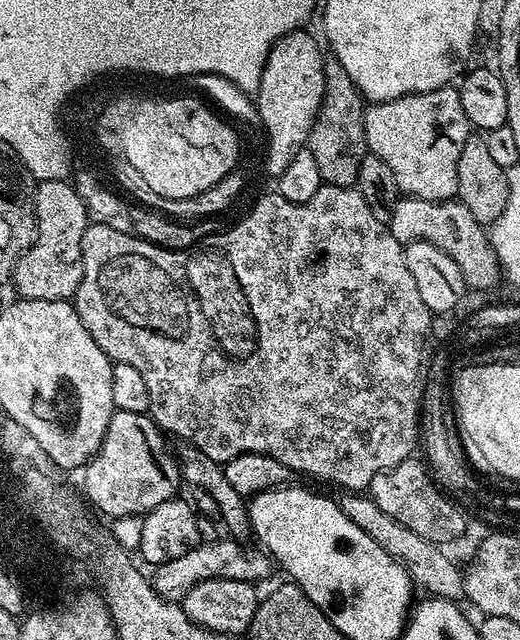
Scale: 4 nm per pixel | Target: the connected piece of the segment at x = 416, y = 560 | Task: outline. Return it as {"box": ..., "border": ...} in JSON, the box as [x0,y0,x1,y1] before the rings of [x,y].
{"box":[341,491,464,603],"border":[[[351,491],[344,497],[347,498],[342,498],[341,504],[345,515],[349,515],[349,519],[357,523],[357,527],[361,527],[361,531],[365,531],[365,535],[369,535],[373,543],[377,543],[377,547],[389,551],[389,555],[393,555],[397,563],[404,565],[412,582],[418,588],[420,585],[421,588],[428,589],[426,592],[430,596],[443,597],[447,601],[459,603],[464,600],[463,574],[458,568],[455,570],[455,565],[451,562],[451,557],[447,554],[448,550],[444,546],[429,539],[421,539],[417,531],[409,531],[405,523],[397,523],[397,519],[385,515],[385,511],[381,511],[381,507],[377,507],[377,503],[369,495],[360,495]]]}

